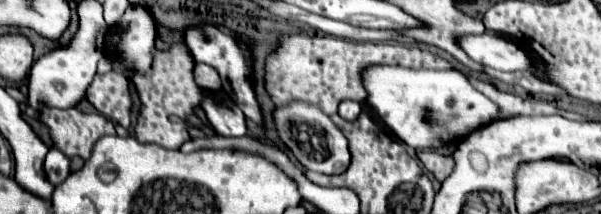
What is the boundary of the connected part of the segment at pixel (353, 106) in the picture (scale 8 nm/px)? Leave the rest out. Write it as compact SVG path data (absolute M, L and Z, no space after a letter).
M343 101L339 105L339 115L347 121L355 121L355 117L359 117L361 111L363 111L363 105L357 101Z

